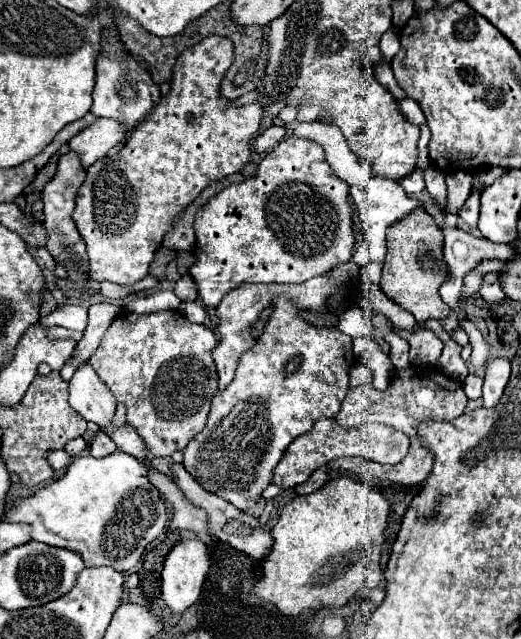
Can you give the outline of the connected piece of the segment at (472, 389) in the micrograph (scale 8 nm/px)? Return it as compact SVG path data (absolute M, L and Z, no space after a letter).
M471 373L463 381L463 391L465 391L469 401L479 401L481 399L481 385L483 385L483 379L479 375L475 375L475 373Z

